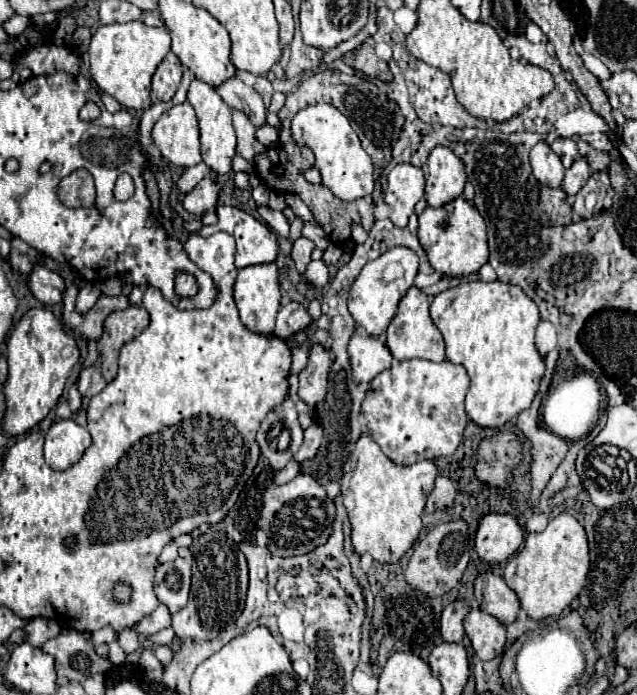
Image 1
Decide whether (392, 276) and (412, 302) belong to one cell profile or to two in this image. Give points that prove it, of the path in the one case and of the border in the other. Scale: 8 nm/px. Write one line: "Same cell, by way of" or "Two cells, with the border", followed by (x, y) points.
Two cells, with the border (384, 335), (393, 317), (397, 314), (401, 299), (413, 286)

